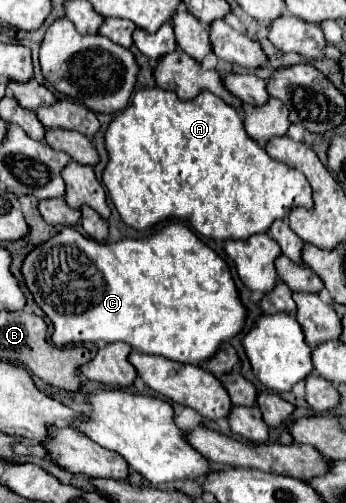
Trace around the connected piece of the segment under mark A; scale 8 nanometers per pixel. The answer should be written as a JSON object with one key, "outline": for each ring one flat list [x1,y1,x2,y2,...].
{"outline":[[157,86,137,90,127,108,109,122,105,148,109,162,103,170,103,184,121,220,137,230,147,230,167,220,181,220,205,238,247,240,253,234,267,232,273,220,285,218,293,206,313,206,307,178,299,170,293,170,293,166,271,160,247,136,239,112,209,90,199,92,193,100,179,100,175,92]]}

